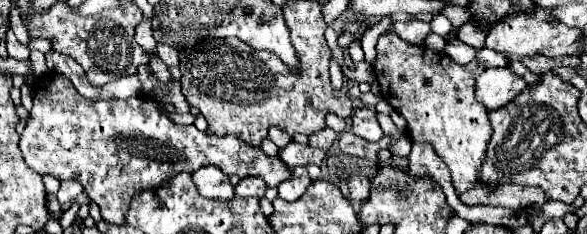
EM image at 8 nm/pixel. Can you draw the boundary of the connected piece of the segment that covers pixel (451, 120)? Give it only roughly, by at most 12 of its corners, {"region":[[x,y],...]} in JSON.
{"region":[[378,39],[382,97],[430,143],[458,195],[476,185],[492,127],[474,97],[486,47],[458,65],[444,51]]}

